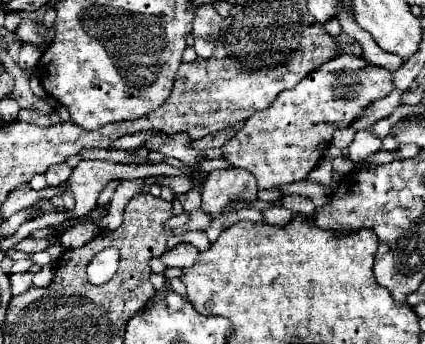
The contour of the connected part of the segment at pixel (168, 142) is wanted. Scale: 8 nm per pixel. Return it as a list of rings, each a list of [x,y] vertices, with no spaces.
[[[160,133],[160,137],[156,137],[156,135],[150,137],[146,141],[146,147],[150,147],[150,151],[158,151],[158,153],[164,153],[168,157],[176,157],[188,165],[194,165],[194,163],[200,163],[202,153],[192,149],[190,143],[192,143],[192,139],[184,137],[184,133],[178,133],[174,137]]]

